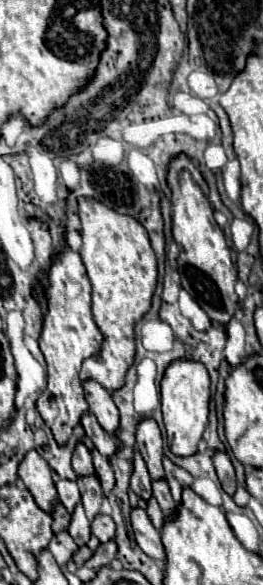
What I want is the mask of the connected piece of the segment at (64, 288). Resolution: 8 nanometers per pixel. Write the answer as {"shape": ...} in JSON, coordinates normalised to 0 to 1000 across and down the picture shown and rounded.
{"shape":[[[255,426],[217,436],[186,460],[186,487],[179,487],[179,542],[163,552],[163,566],[148,576],[156,600],[179,617],[179,668],[141,682],[141,703],[171,726],[194,733],[217,761],[247,761],[278,740],[278,730],[300,726],[308,709],[338,703],[338,692],[316,675],[300,634],[316,614],[369,607],[384,600],[392,569],[354,549],[346,535],[346,484],[300,432]]]}

